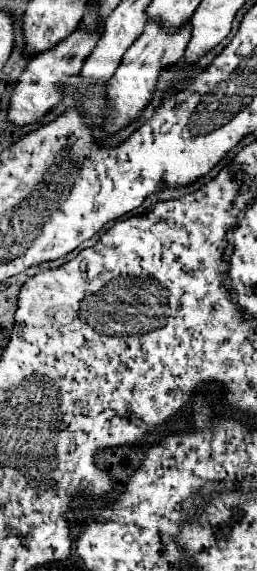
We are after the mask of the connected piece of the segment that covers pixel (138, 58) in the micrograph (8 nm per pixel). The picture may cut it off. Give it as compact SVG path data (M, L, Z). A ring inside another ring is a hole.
M149 20L145 24L143 34L125 52L117 72L113 74L113 78L107 84L109 86L107 96L111 98L111 104L109 104L109 110L105 112L105 130L109 134L115 134L117 130L127 126L133 118L137 118L141 114L141 110L151 100L151 92L157 84L159 70L165 66L175 66L183 58L185 46L189 44L189 38L191 38L191 30L193 30L191 20L183 22L177 30L169 30L167 26L163 26L157 20Z

